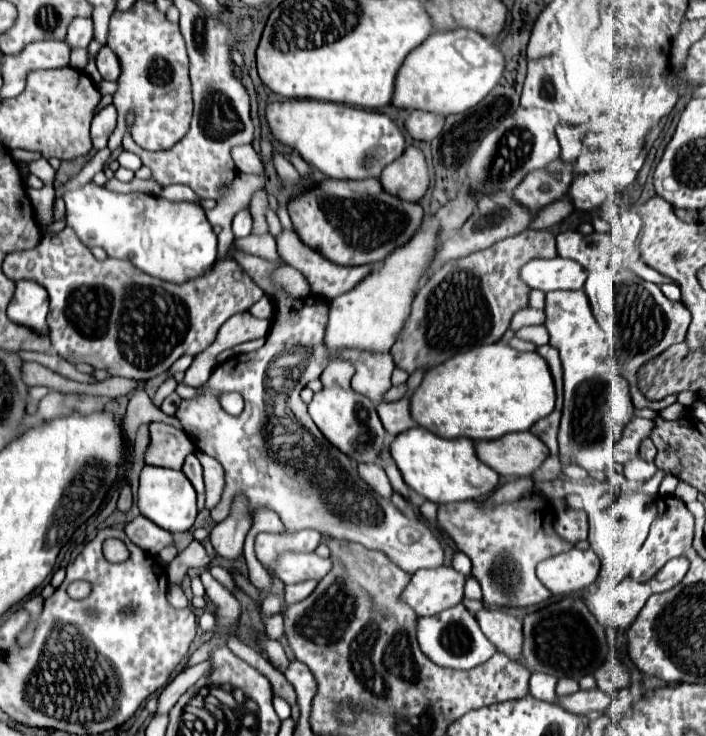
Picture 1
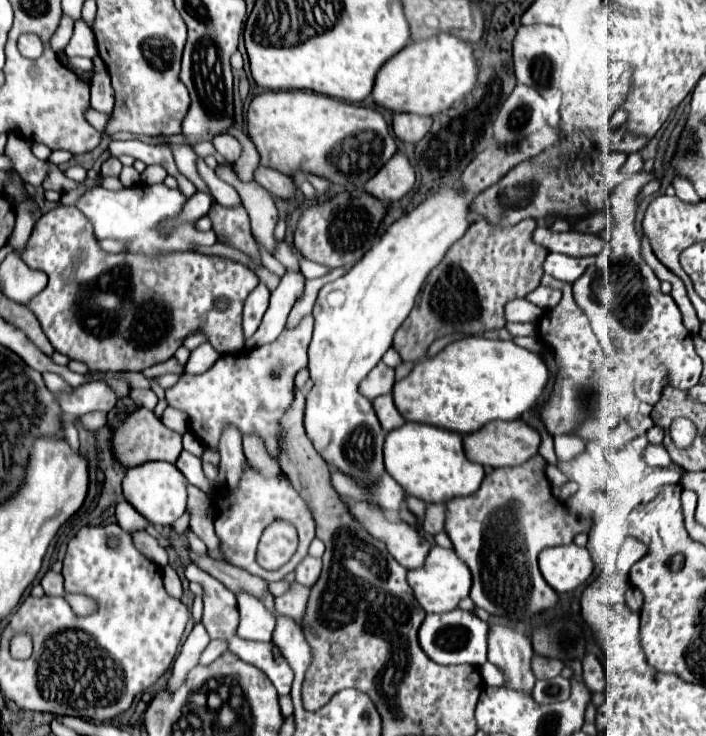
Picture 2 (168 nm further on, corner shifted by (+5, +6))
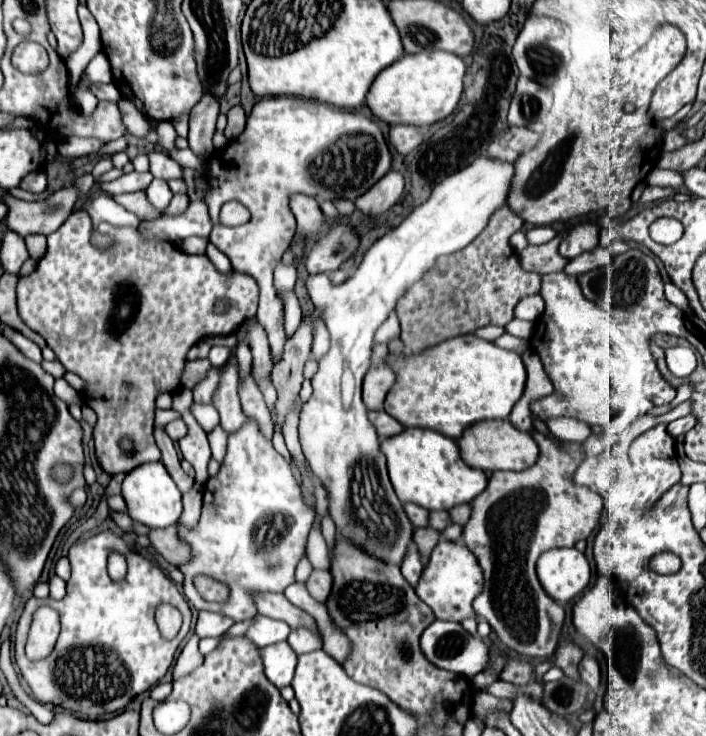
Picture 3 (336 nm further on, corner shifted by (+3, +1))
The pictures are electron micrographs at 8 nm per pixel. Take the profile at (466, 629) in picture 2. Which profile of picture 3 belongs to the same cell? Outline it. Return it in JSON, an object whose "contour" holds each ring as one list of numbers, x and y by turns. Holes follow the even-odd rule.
{"contour":[[435,620,433,624,427,626,427,630,421,636,421,650,427,656,429,662,443,670,451,670,463,678,473,678,475,674,483,672,489,664,489,648,487,644,469,632,459,622,445,622,445,620]]}

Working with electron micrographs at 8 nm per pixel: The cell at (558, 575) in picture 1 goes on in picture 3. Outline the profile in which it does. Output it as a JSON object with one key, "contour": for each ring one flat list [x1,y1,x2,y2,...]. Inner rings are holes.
{"contour":[[575,548,547,550,537,560,537,576,541,586,553,600,567,604,583,592,591,578,591,568,583,552]]}

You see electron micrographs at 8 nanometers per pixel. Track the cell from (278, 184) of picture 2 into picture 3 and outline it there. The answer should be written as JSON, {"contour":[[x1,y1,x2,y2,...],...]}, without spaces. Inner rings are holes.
{"contour":[[293,194,289,198,289,208,295,214,299,234,307,236,307,234,313,234,321,228,323,214,321,214,319,204,317,204,315,198,305,196,305,194]]}

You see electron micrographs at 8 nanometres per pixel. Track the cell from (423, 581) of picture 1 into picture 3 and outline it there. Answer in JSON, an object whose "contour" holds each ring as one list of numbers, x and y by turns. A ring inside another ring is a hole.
{"contour":[[441,540,435,546,435,550,431,552,429,564,423,570,415,592,433,610,435,618,461,622,463,618,475,616,471,602,481,592,481,588,483,588,483,572,481,572,481,566,477,564,477,558,473,556,473,552,467,546,463,546,461,542]]}

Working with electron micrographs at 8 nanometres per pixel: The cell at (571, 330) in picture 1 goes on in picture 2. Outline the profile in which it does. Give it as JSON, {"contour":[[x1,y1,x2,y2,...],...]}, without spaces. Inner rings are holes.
{"contour":[[543,275,541,285,559,289,563,293,561,301,557,303,557,307,549,309,543,313,543,317,537,323,537,335,539,339,551,347,553,359,557,363,557,381,555,381,555,391,553,397,543,405,545,409,541,411,541,419,547,427,547,431,551,435,561,435,561,433,575,433,581,435,583,439,591,441,601,437,601,431,617,427,621,419,625,419,631,411,637,411,639,407,639,399,633,391,645,391,645,381,639,381,639,377,643,377,641,373,637,373,637,361,631,359,631,355,635,355,633,351,623,351,621,349,621,341,619,345,613,343,613,339,609,337,609,329,594,329,591,326,587,315,577,307,575,299,573,299,573,291,571,291,571,283,565,281,557,281,551,275]]}

